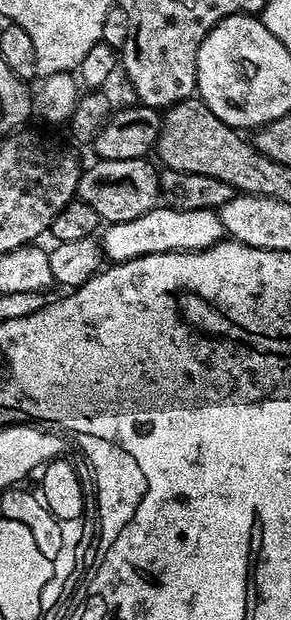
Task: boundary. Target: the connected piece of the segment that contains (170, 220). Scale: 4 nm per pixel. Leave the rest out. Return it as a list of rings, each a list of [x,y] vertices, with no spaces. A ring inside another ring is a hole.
[[[158,205],[132,221],[108,224],[102,230],[101,244],[102,254],[110,262],[122,263],[151,253],[202,251],[222,242],[224,237],[225,230],[214,208],[187,210],[173,205]]]

